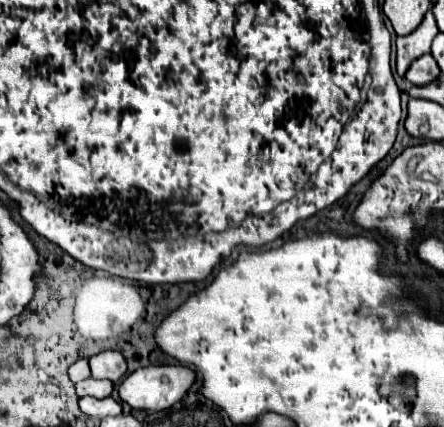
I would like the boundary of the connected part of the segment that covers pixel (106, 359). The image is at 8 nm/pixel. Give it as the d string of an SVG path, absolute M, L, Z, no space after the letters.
M105 350L89 358L89 366L91 366L91 378L97 378L97 380L107 378L111 382L117 382L127 372L125 358L121 356L121 352L115 352L115 350Z

